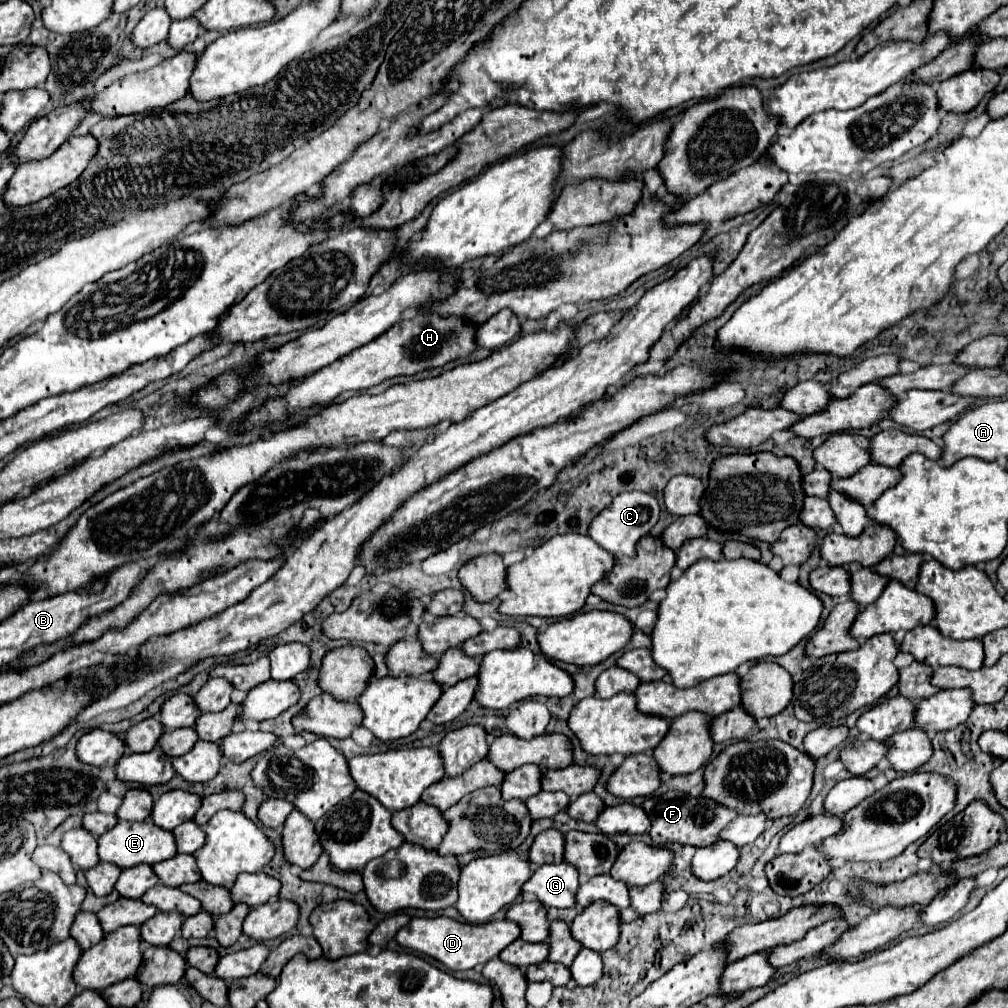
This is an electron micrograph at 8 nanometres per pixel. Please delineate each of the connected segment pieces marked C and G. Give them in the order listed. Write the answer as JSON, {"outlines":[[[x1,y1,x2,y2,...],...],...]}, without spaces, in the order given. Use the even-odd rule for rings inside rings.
{"outlines":[[[622,492,618,494,610,506,606,506,588,526,588,536,606,552,614,554,614,556,632,556,636,542,646,536,652,526,658,522,658,514,660,514,660,506,656,502,654,496,646,494,646,492]],[[544,864,522,886,522,892,534,894,546,908,576,906,578,872,570,864]]]}

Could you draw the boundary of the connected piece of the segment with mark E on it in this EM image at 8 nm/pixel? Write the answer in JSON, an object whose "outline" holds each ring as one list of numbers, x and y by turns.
{"outline":[[150,820,144,822,118,822,112,830,98,838,100,862,112,862,118,868,132,868,138,864,156,864,176,856,176,846,172,844,172,832,156,828]]}

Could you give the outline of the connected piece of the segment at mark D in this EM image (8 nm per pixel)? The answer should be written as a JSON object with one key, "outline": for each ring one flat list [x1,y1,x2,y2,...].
{"outline":[[412,918,398,934,396,942,398,946,430,956,444,964,448,970,470,970,476,964,486,964,490,958,498,956,510,942,514,942,520,936,518,924,512,924,510,920,492,920,484,924,468,924,468,922,456,922,450,918]]}

